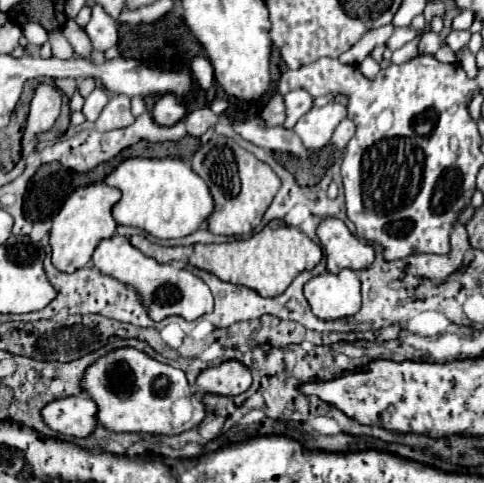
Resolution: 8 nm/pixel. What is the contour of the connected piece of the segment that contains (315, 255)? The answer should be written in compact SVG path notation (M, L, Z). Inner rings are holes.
M273 219L259 233L243 241L221 245L193 245L185 249L183 263L213 273L221 281L245 285L261 297L281 295L301 271L311 271L323 259L323 251L303 231L287 225L283 219Z

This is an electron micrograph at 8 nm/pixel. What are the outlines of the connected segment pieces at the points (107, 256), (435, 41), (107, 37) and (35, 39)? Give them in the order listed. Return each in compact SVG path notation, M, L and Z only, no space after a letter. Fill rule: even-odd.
M113 235L111 239L103 239L95 253L93 253L93 265L103 273L109 275L125 285L133 285L143 299L143 305L151 311L151 319L161 321L169 315L179 315L185 321L195 321L197 317L213 311L213 297L209 287L195 277L187 269L179 269L169 263L157 263L155 259L143 255L137 247L129 243L129 239L121 235Z
M425 33L419 41L419 53L437 53L437 49L441 47L441 39L437 33Z
M93 5L91 21L87 23L85 33L89 35L93 49L97 51L107 51L117 45L117 23L99 5Z
M29 21L29 23L25 23L23 27L23 35L27 37L27 41L31 43L31 45L43 45L45 41L47 41L47 31L39 25L39 23L33 23L33 21Z

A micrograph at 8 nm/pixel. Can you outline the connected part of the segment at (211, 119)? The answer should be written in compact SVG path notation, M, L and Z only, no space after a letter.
M195 109L185 117L187 133L193 137L201 137L209 127L215 127L219 121L219 115L211 109Z

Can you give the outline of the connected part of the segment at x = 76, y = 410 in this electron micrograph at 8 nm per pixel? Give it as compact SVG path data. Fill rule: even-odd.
M89 393L51 401L41 411L45 423L57 433L71 437L89 437L97 429L99 409Z

